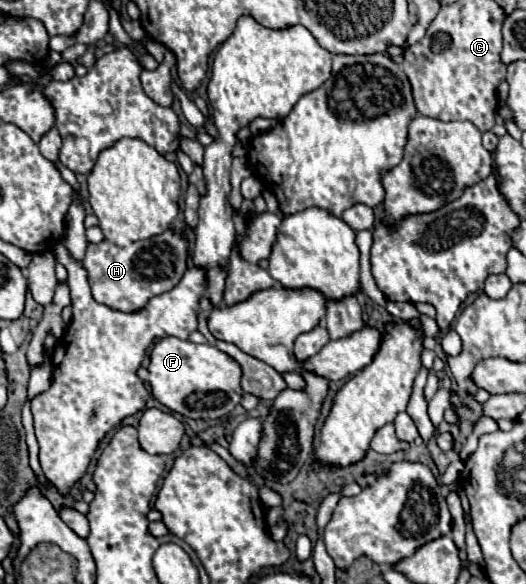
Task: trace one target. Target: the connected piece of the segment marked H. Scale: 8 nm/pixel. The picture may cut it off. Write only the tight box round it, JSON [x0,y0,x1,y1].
[82,230,188,312]

